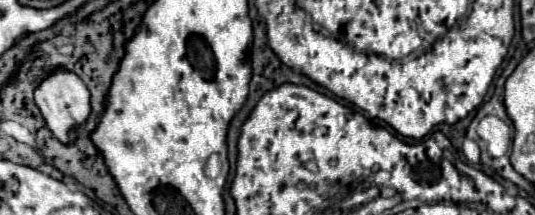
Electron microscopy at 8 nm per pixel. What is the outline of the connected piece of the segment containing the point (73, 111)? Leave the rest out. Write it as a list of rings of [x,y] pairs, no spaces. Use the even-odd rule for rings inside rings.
[[[57,67],[51,73],[47,73],[41,79],[41,83],[37,85],[37,89],[35,89],[35,105],[39,107],[47,127],[51,129],[51,133],[61,143],[69,143],[71,137],[73,137],[71,135],[73,125],[81,125],[89,117],[89,89],[73,71]]]

